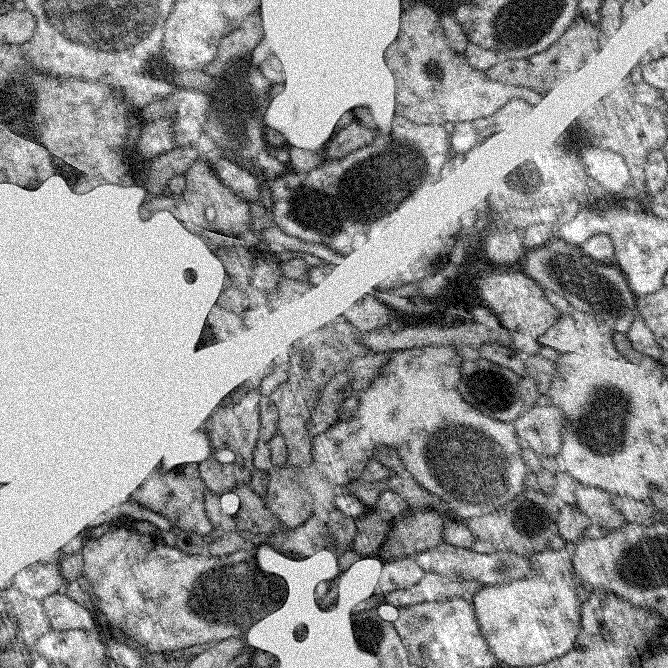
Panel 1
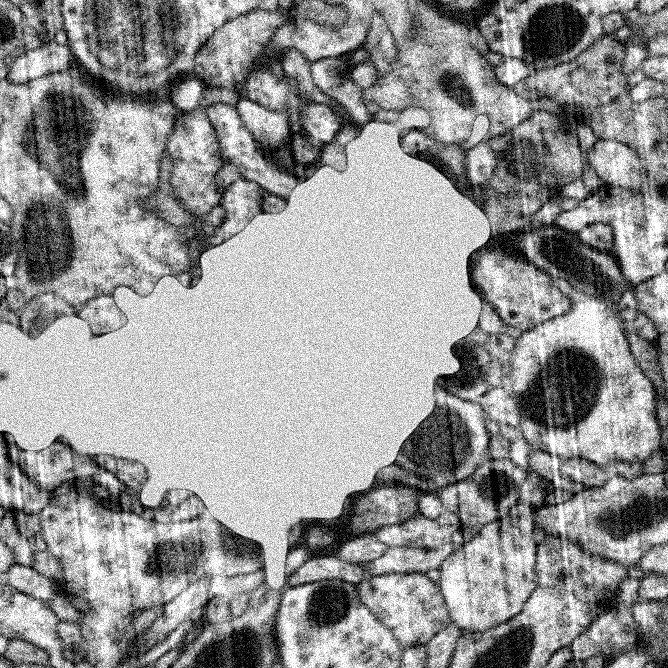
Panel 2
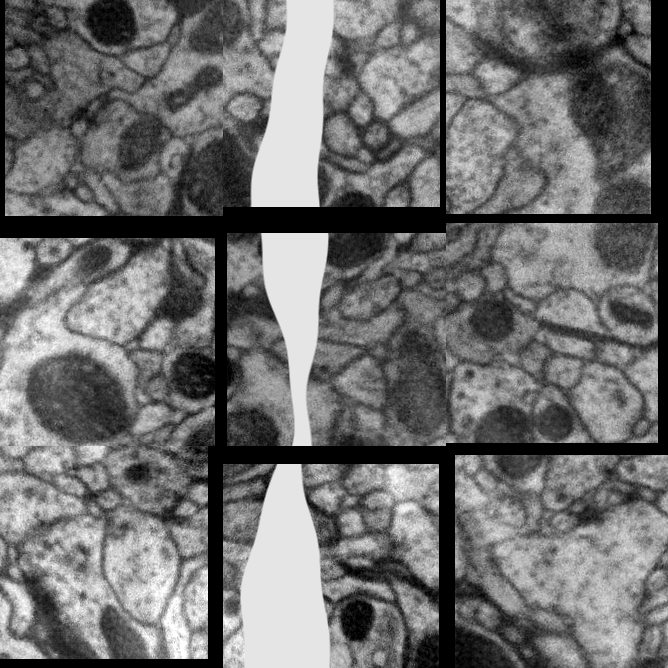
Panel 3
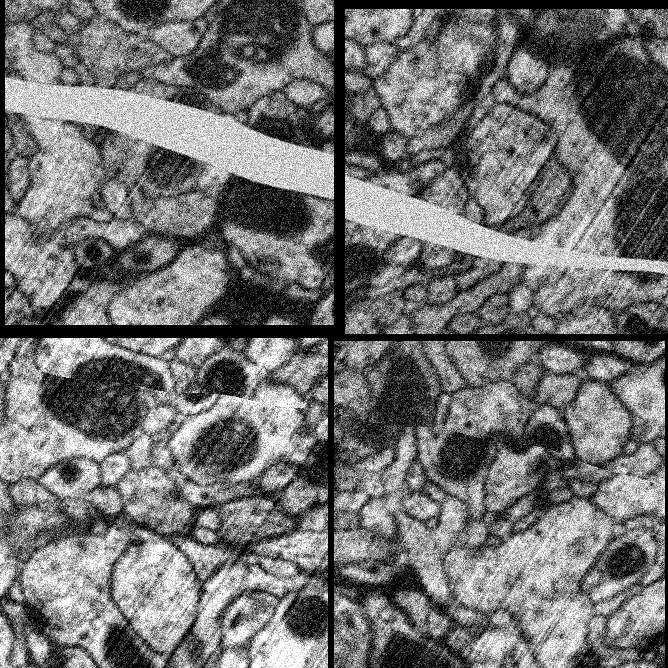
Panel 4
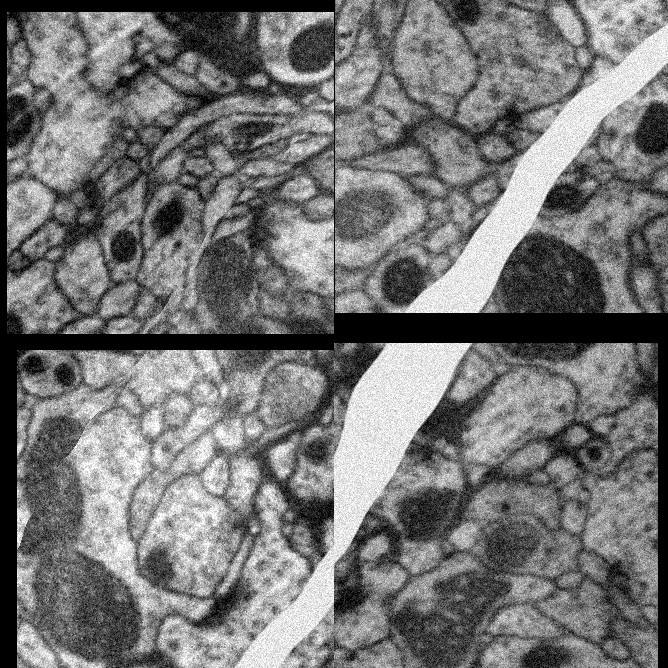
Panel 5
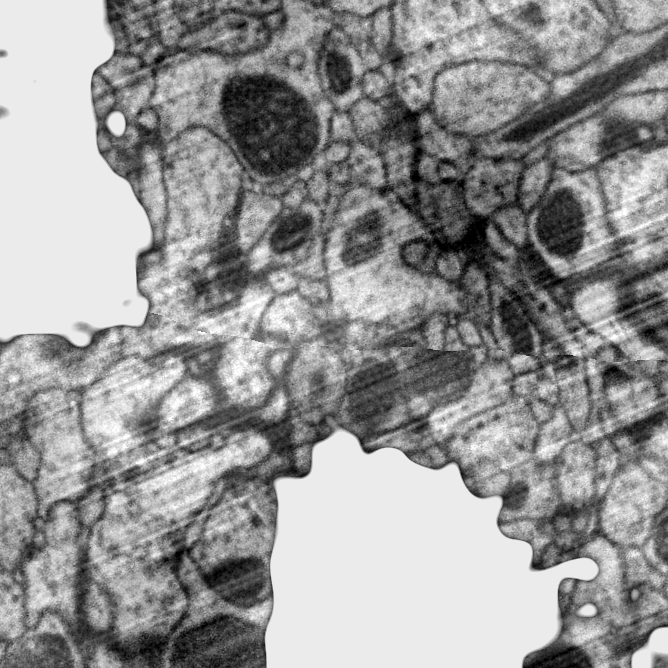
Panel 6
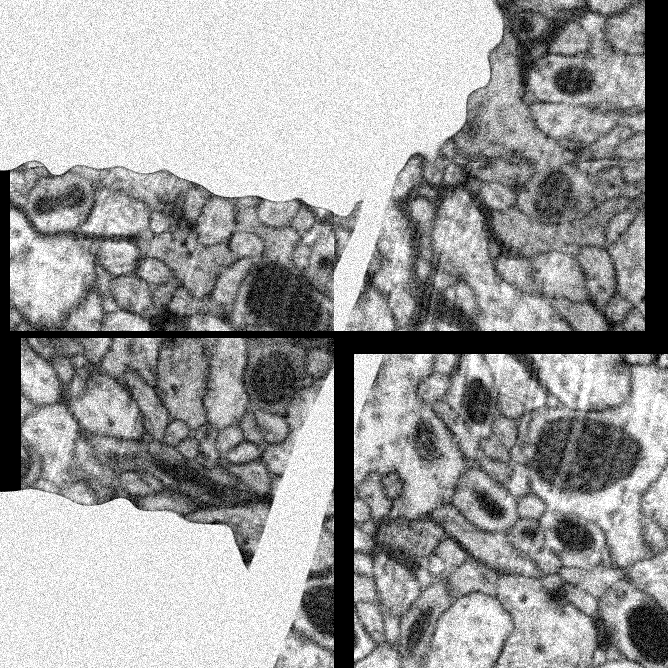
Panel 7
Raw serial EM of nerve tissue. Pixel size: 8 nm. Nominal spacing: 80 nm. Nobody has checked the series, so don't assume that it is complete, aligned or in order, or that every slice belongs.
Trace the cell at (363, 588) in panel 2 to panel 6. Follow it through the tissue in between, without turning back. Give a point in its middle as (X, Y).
(534, 182)

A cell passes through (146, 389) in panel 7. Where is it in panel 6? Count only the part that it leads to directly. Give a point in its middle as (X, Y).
(555, 434)

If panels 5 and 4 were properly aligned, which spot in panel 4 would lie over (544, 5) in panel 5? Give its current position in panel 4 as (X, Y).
(47, 641)

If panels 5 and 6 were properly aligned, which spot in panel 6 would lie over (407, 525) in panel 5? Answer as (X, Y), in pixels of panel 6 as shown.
(181, 334)

